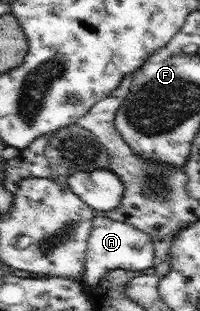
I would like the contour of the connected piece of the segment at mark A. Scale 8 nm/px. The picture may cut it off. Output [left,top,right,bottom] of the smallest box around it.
[78,213,154,293]

